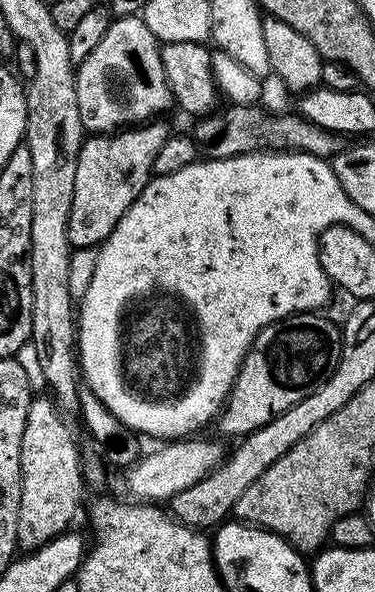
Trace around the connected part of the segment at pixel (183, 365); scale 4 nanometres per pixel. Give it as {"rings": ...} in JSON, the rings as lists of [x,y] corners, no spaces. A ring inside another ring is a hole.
{"rings":[[[258,152],[240,154],[234,158],[196,160],[169,175],[158,174],[150,178],[135,204],[127,208],[123,220],[115,224],[109,239],[101,243],[91,284],[87,284],[79,298],[79,309],[75,314],[77,352],[84,385],[89,386],[99,400],[103,400],[105,407],[128,430],[138,435],[150,434],[153,438],[161,438],[157,440],[181,440],[200,431],[197,429],[207,425],[209,418],[216,419],[220,415],[249,345],[259,331],[267,324],[286,318],[288,314],[317,312],[317,302],[309,302],[309,290],[305,290],[305,258],[309,258],[309,250],[317,250],[317,241],[324,230],[332,226],[349,226],[357,211],[355,204],[351,204],[341,192],[332,165],[326,159],[310,154]]]}

